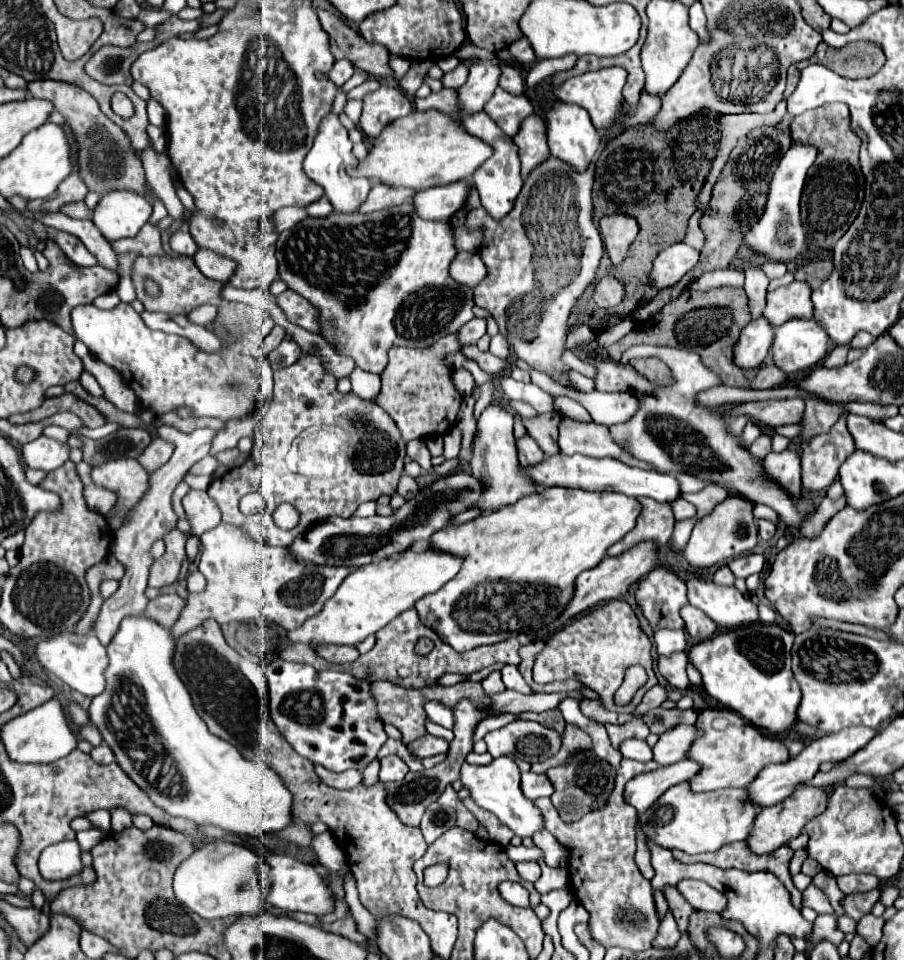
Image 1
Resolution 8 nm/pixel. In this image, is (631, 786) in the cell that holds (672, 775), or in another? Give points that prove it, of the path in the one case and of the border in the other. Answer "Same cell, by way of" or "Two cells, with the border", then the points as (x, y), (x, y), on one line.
Same cell, by way of (653, 787)

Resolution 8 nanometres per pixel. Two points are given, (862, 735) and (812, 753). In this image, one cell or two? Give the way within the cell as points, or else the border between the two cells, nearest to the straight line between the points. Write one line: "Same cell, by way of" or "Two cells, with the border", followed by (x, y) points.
Same cell, by way of (815, 756)

